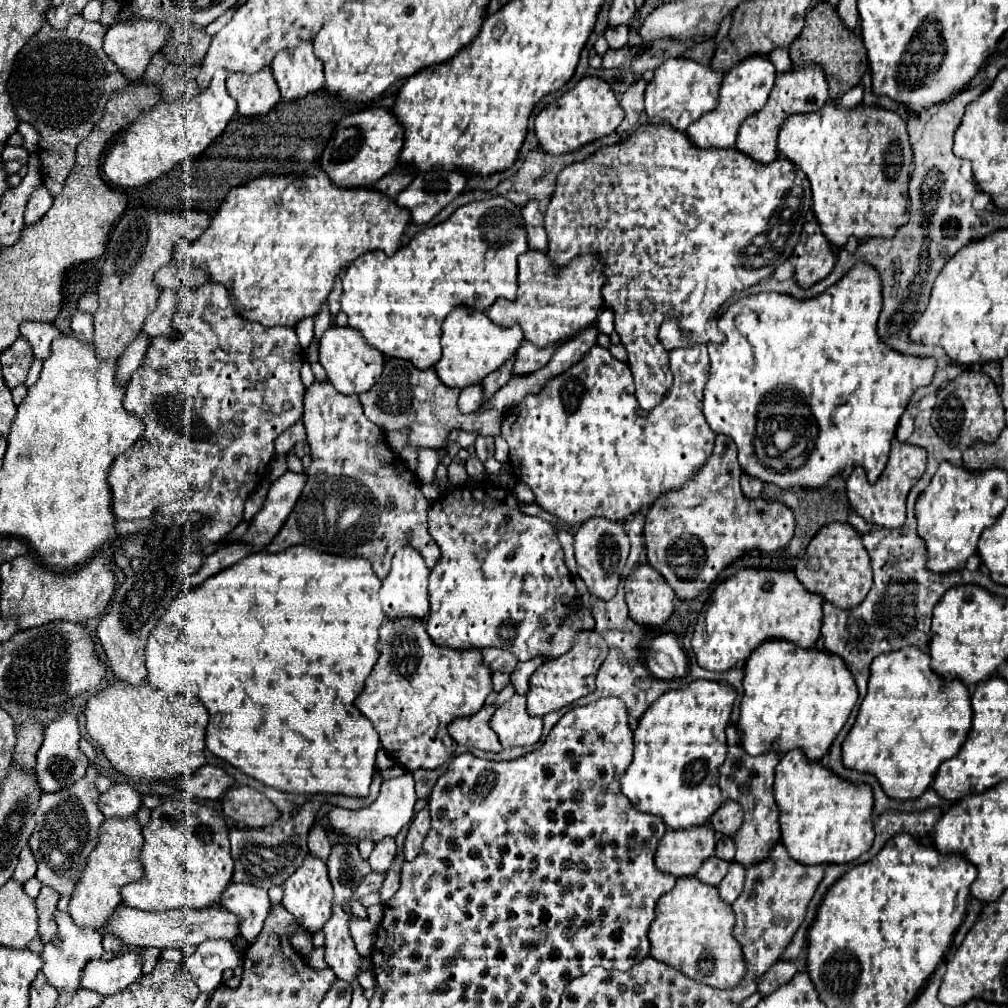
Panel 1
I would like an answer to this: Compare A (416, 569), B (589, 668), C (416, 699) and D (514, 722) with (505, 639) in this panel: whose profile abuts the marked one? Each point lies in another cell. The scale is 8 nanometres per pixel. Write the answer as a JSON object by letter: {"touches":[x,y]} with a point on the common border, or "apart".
{"A":{"touches":[428,593]},"B":{"touches":[571,644]},"C":{"touches":[446,646]},"D":"apart"}

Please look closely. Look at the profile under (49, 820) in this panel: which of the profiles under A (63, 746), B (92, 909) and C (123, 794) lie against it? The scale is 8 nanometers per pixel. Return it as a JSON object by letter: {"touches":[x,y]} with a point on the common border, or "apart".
{"A":{"touches":[71,784]},"B":{"touches":[87,857]},"C":{"touches":[99,807]}}

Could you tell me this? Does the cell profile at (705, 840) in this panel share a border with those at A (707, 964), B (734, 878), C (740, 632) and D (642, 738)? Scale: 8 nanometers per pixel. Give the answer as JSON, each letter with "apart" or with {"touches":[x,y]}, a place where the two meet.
{"A":{"touches":[686,875]},"B":"apart","C":"apart","D":{"touches":[687,827]}}

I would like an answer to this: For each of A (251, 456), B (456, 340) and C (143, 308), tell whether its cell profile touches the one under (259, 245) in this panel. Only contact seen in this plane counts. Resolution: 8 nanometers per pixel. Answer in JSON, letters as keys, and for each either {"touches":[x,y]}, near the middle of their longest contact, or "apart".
{"A":{"touches":[268,325]},"B":"apart","C":{"touches":[189,240]}}

